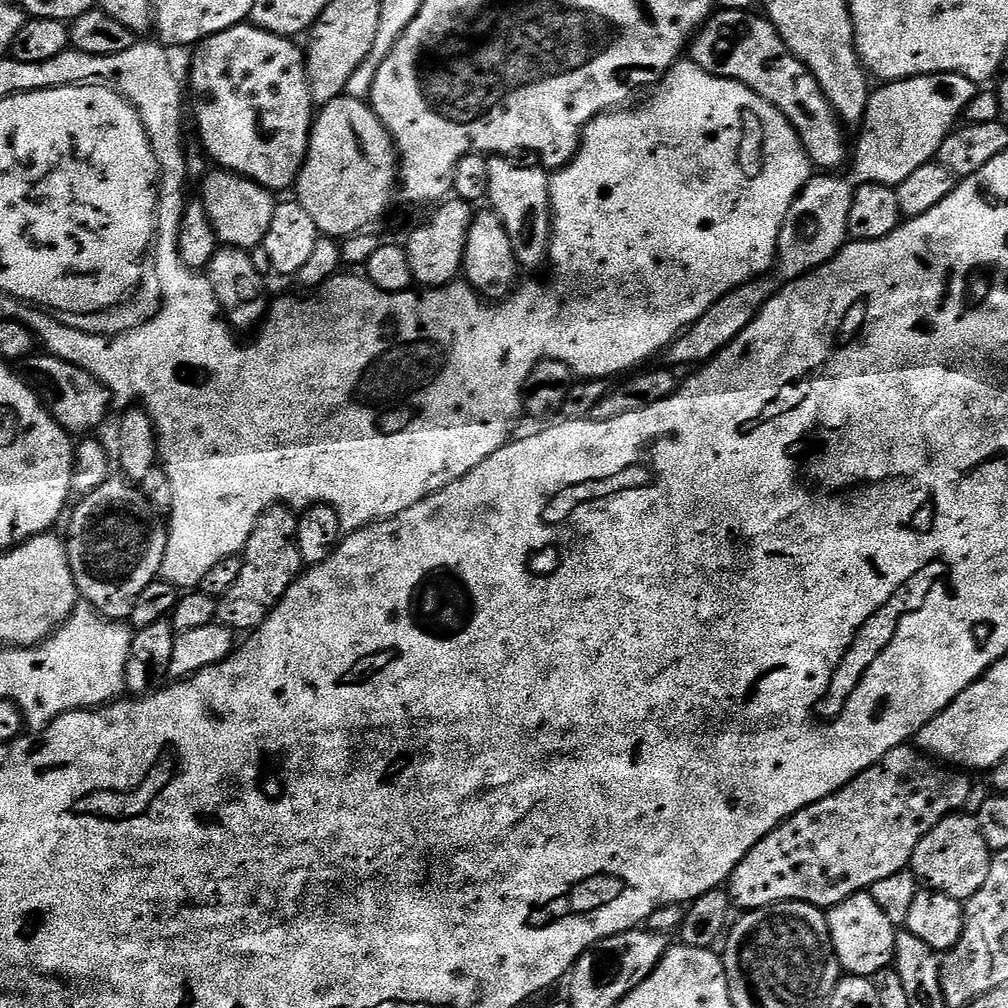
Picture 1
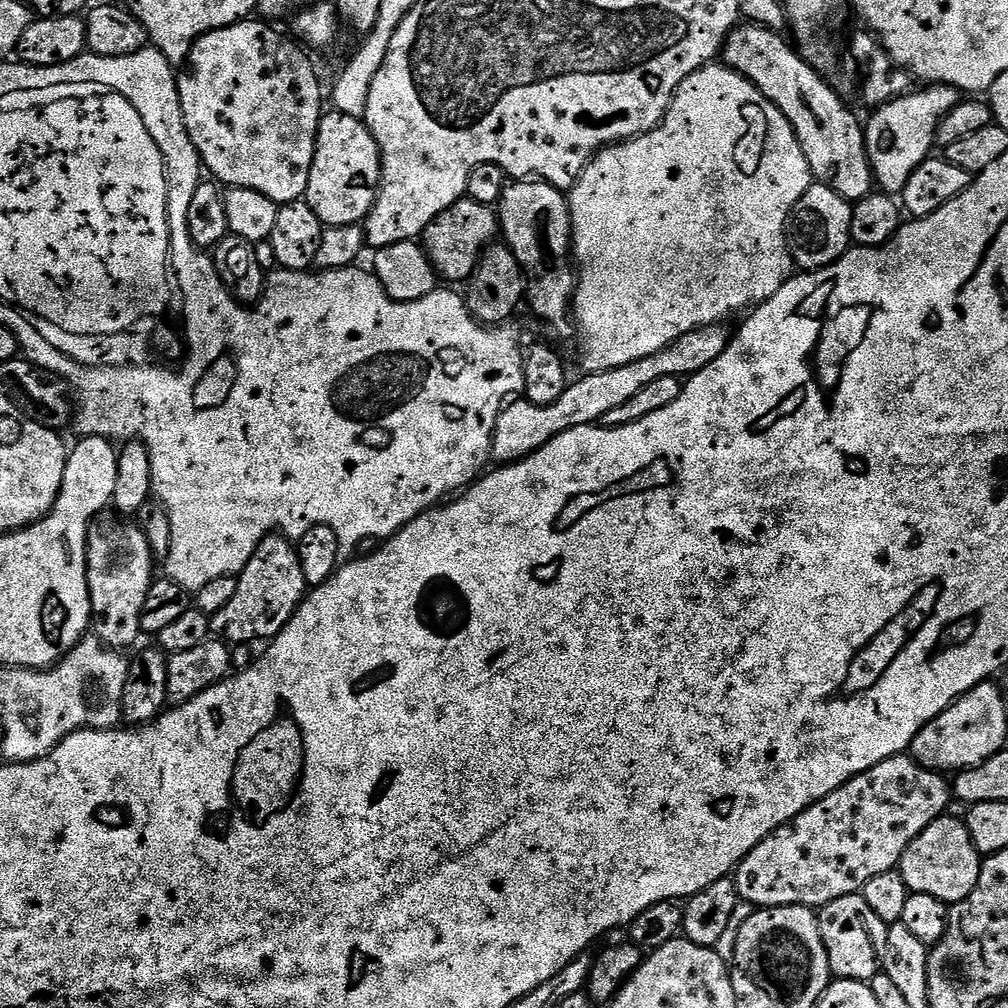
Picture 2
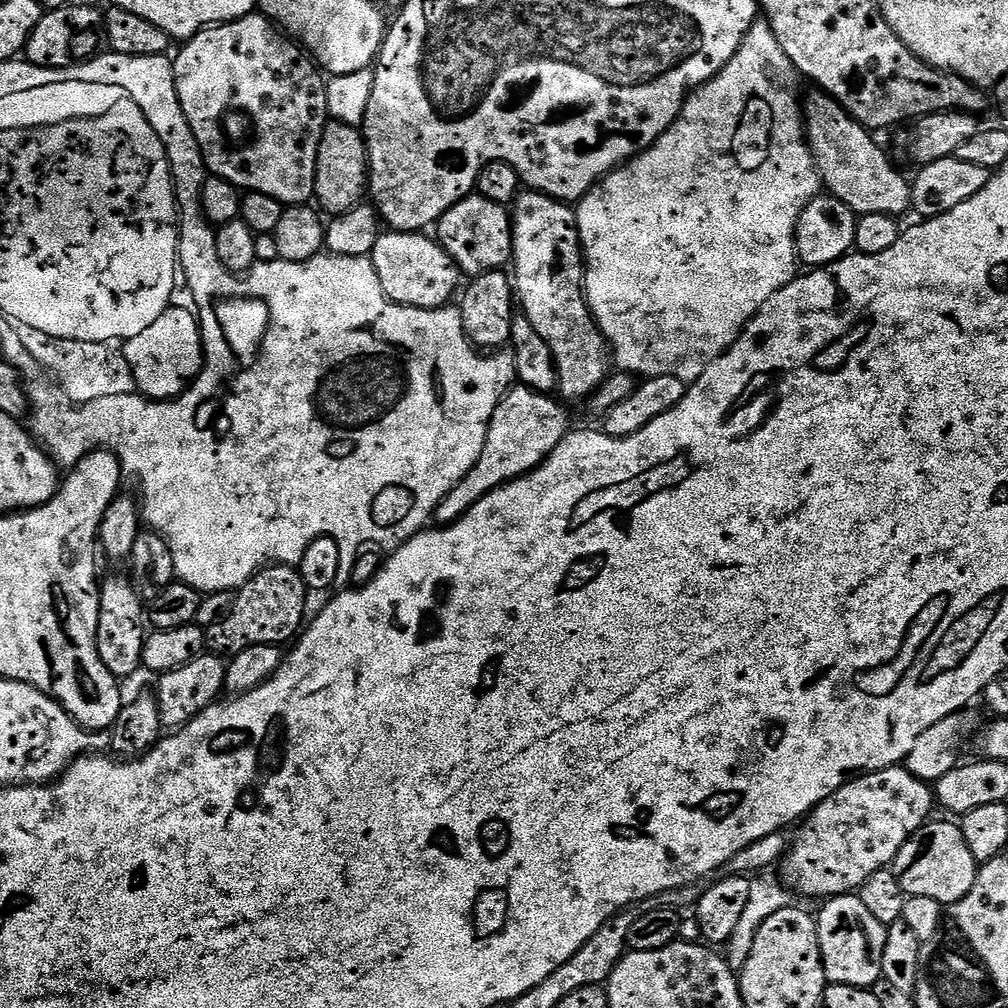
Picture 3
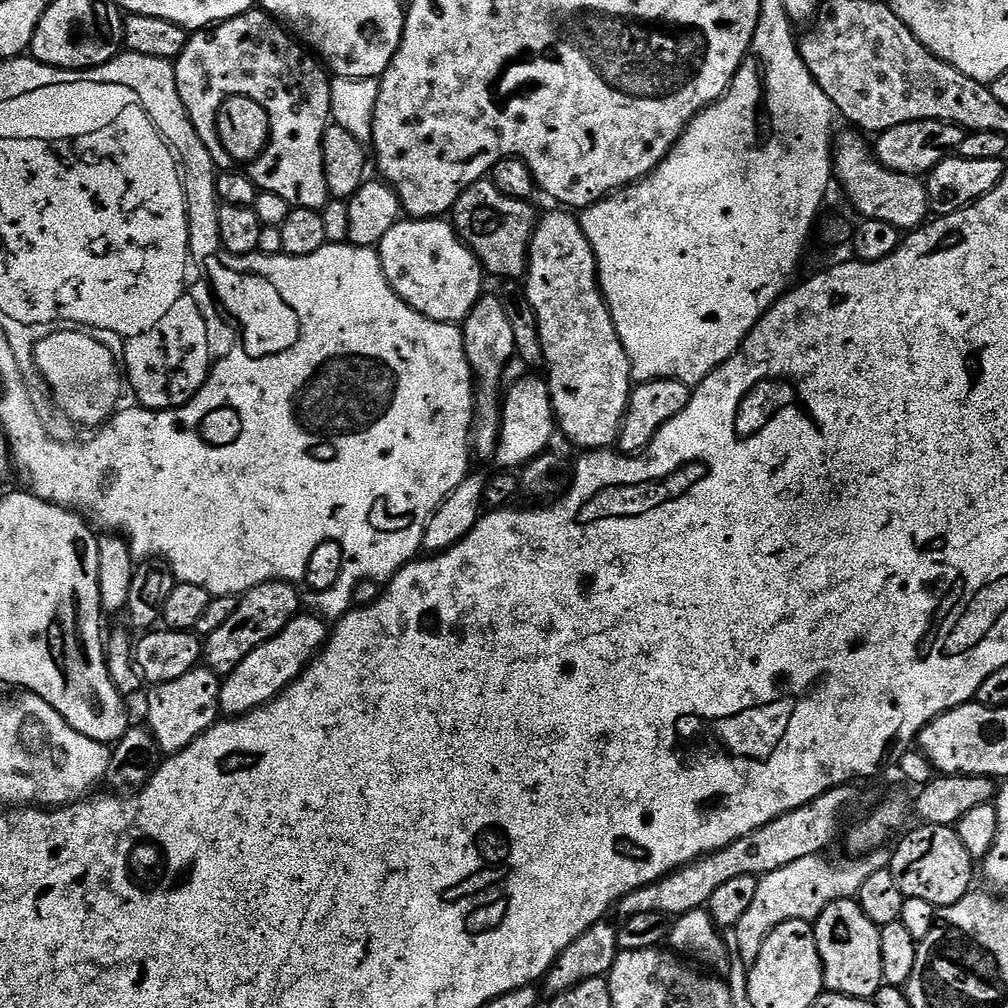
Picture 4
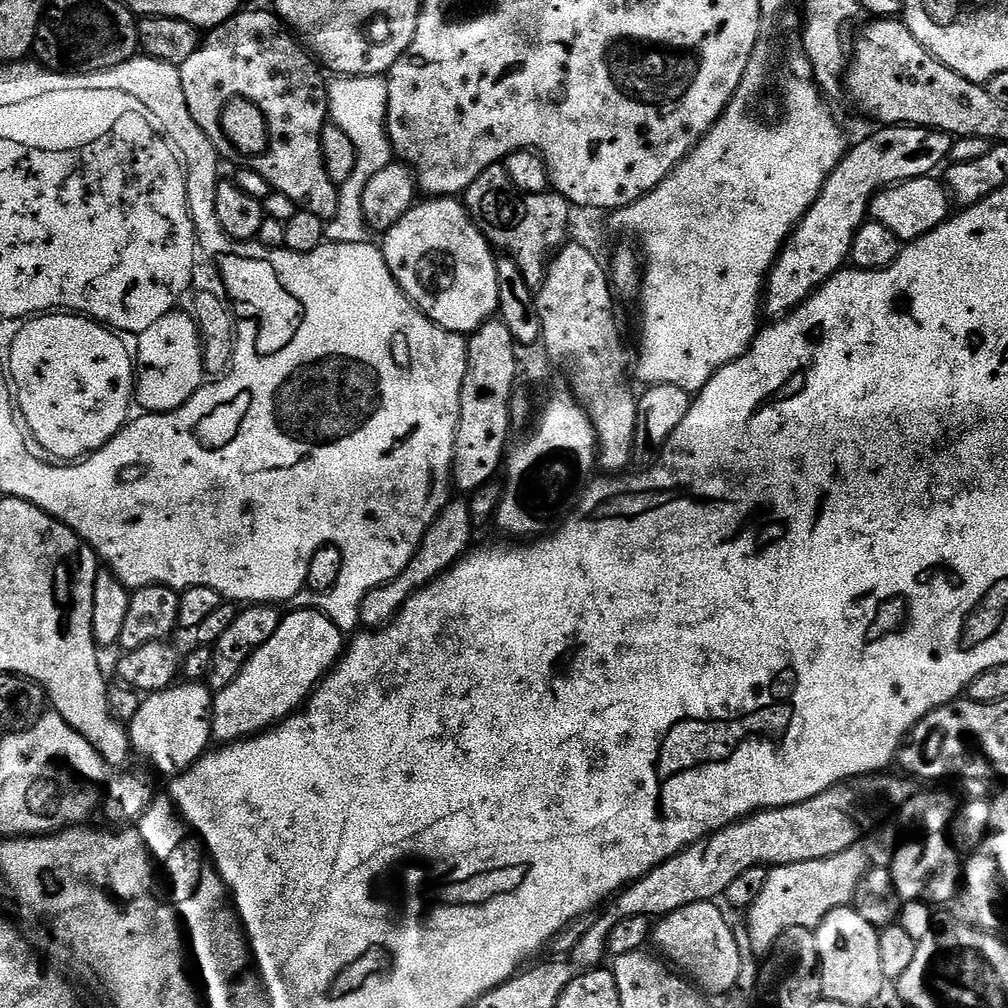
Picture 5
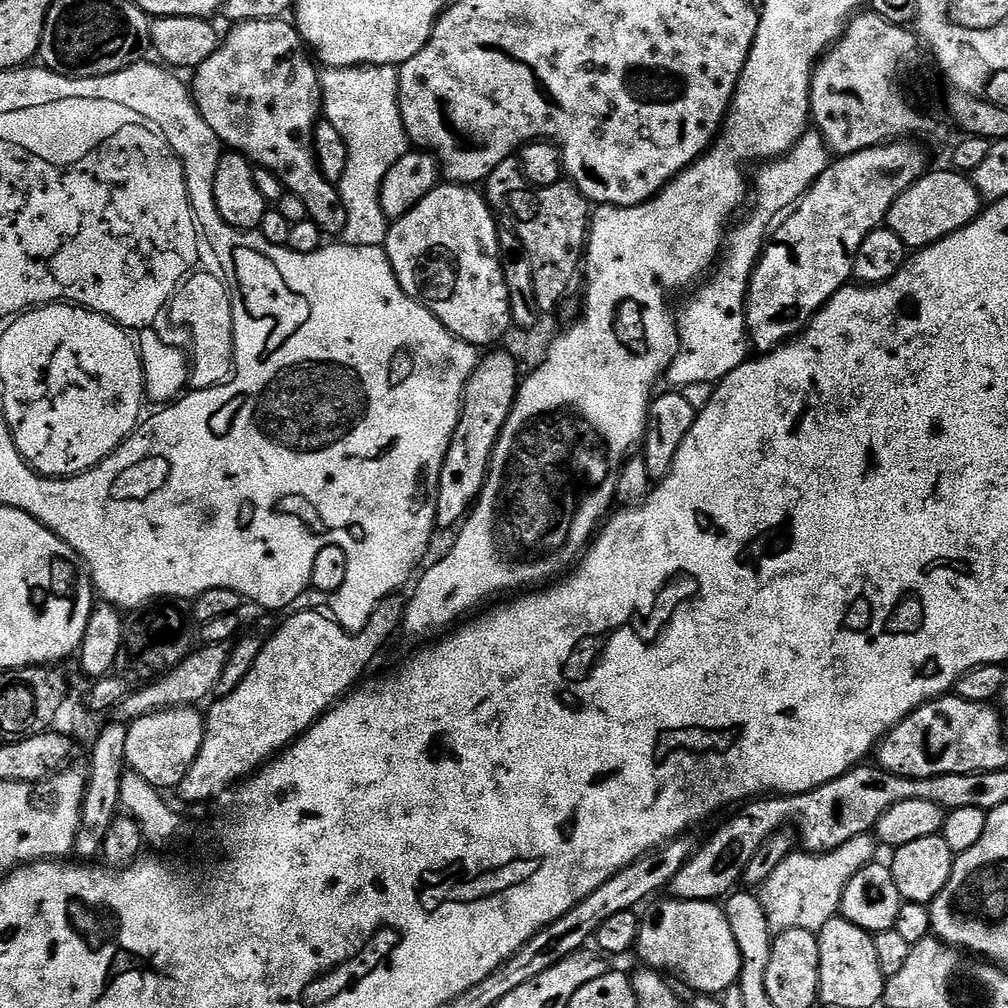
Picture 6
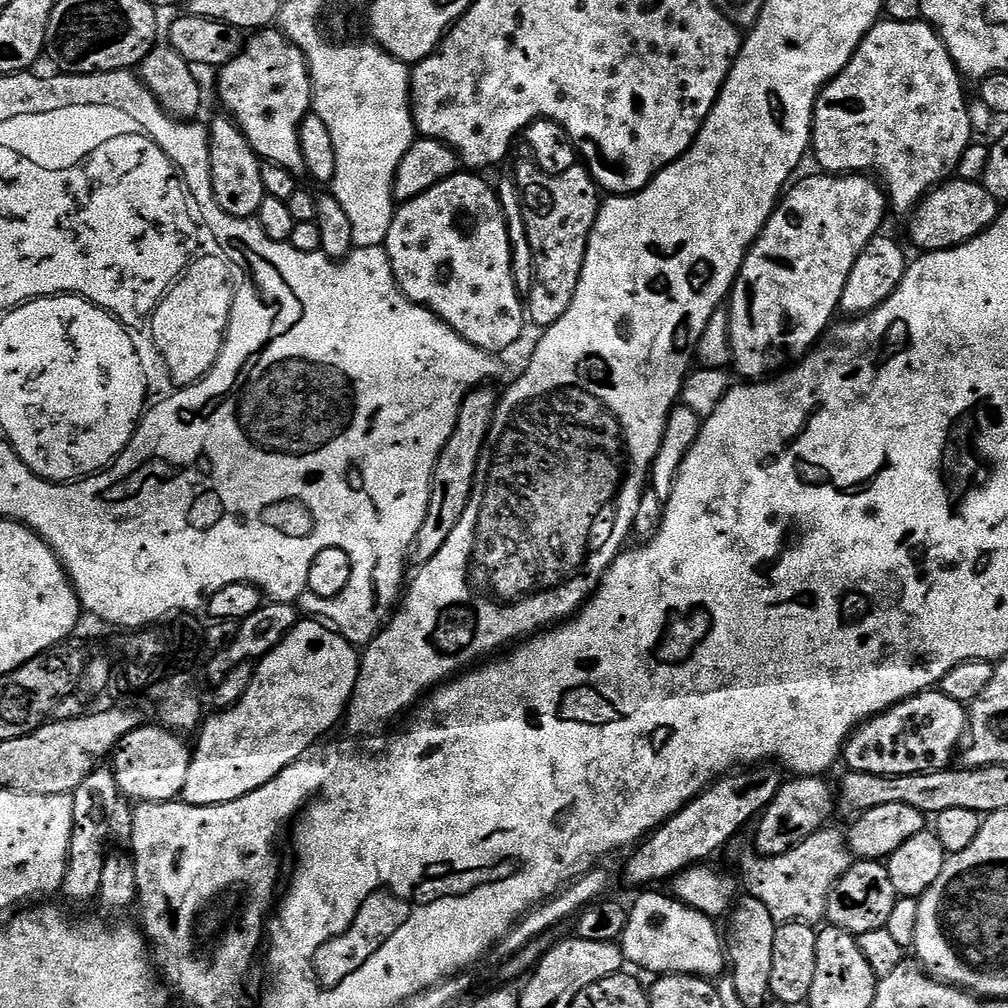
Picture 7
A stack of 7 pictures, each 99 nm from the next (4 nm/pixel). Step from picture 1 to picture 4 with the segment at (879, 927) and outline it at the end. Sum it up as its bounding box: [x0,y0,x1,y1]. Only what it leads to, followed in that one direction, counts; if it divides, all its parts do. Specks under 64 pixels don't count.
[814,899,885,1000]

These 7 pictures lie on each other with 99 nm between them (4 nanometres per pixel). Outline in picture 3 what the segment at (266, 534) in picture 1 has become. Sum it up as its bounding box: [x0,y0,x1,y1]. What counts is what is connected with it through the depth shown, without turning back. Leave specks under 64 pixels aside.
[204,562,309,658]

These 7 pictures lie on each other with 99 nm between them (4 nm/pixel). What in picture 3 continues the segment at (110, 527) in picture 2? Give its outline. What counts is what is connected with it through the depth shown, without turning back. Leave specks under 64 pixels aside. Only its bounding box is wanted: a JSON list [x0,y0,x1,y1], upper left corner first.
[96,575,146,678]

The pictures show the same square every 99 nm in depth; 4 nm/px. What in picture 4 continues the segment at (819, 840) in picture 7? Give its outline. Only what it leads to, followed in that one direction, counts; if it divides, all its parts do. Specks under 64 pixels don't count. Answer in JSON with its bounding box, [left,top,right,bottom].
[734,846,892,965]

